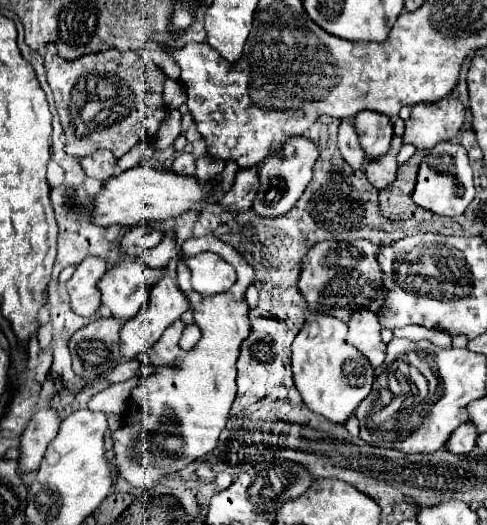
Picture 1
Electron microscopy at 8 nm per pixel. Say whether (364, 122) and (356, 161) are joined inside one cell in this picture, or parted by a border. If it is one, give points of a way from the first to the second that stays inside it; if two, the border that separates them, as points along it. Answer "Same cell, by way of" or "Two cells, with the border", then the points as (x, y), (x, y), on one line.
Two cells, with the border (352, 119), (353, 126), (355, 127), (355, 132), (357, 132), (357, 136), (359, 139), (359, 144), (361, 145), (362, 151), (365, 155), (366, 162)

